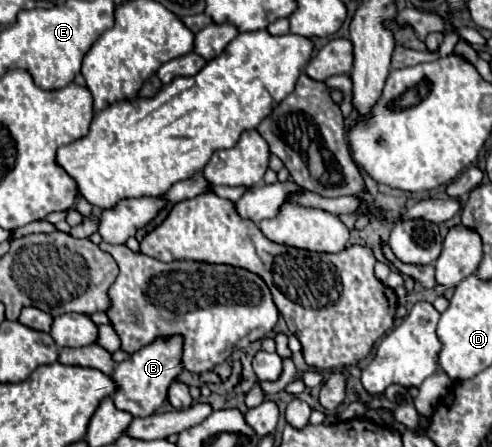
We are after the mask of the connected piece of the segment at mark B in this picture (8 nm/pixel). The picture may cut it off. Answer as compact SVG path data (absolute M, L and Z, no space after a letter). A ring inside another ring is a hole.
M174 336L166 340L156 340L150 346L134 352L128 360L120 362L112 372L112 380L116 384L116 392L112 394L114 406L118 410L132 414L134 418L152 416L166 400L170 382L182 372L180 356L182 356L182 338Z

